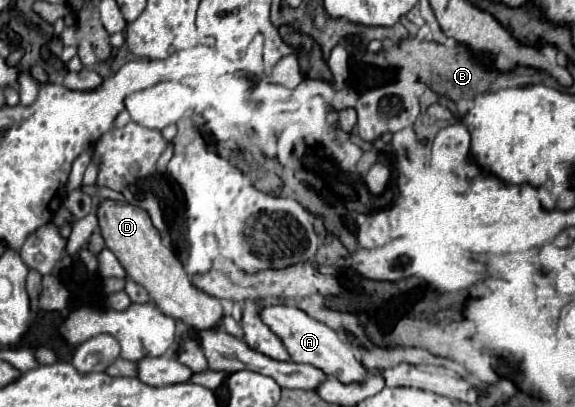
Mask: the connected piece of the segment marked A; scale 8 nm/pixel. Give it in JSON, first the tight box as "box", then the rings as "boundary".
{"box":[262,305,366,383],"boundary":[[[290,305],[264,307],[262,309],[262,319],[282,339],[282,343],[288,349],[292,361],[296,361],[296,363],[312,363],[314,367],[324,367],[324,371],[328,371],[328,375],[338,377],[342,383],[350,383],[350,381],[360,383],[360,381],[364,381],[366,369],[360,363],[358,351],[348,343],[348,339],[344,335],[332,331],[324,323],[308,317],[298,307],[290,307]]]}

